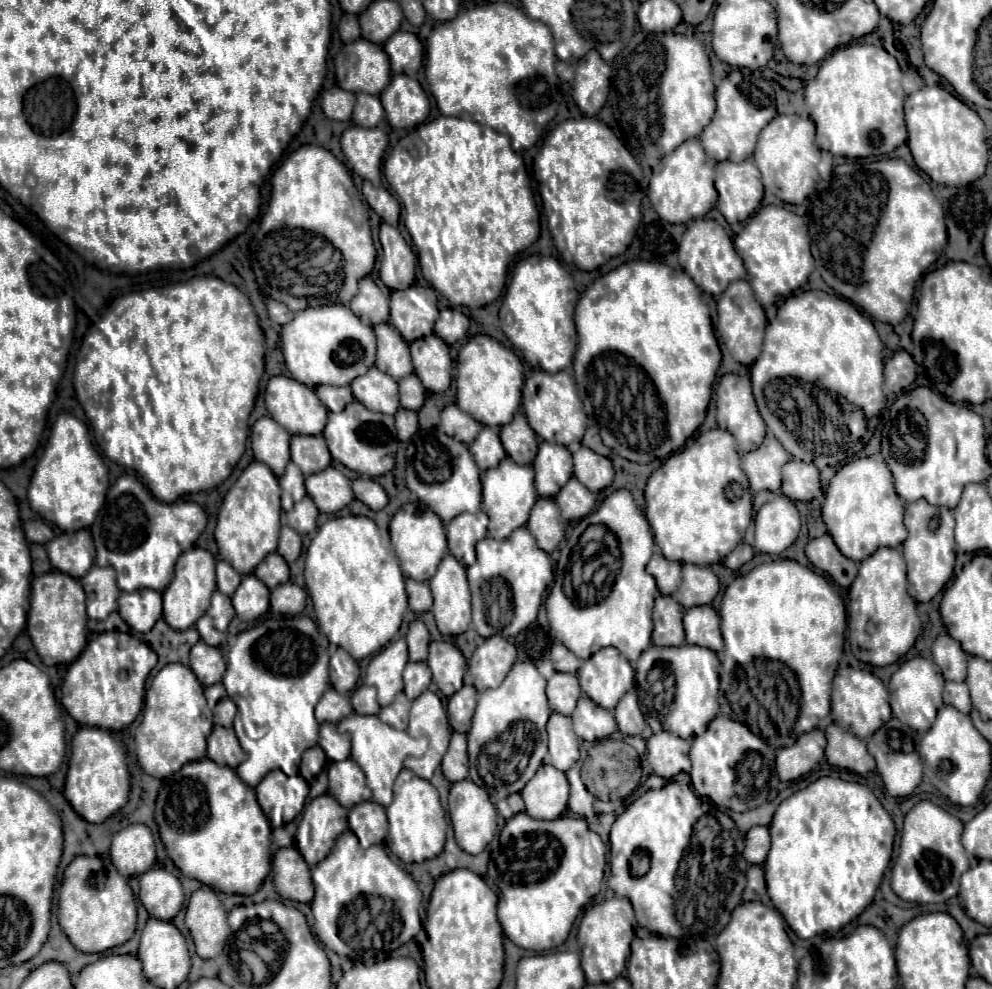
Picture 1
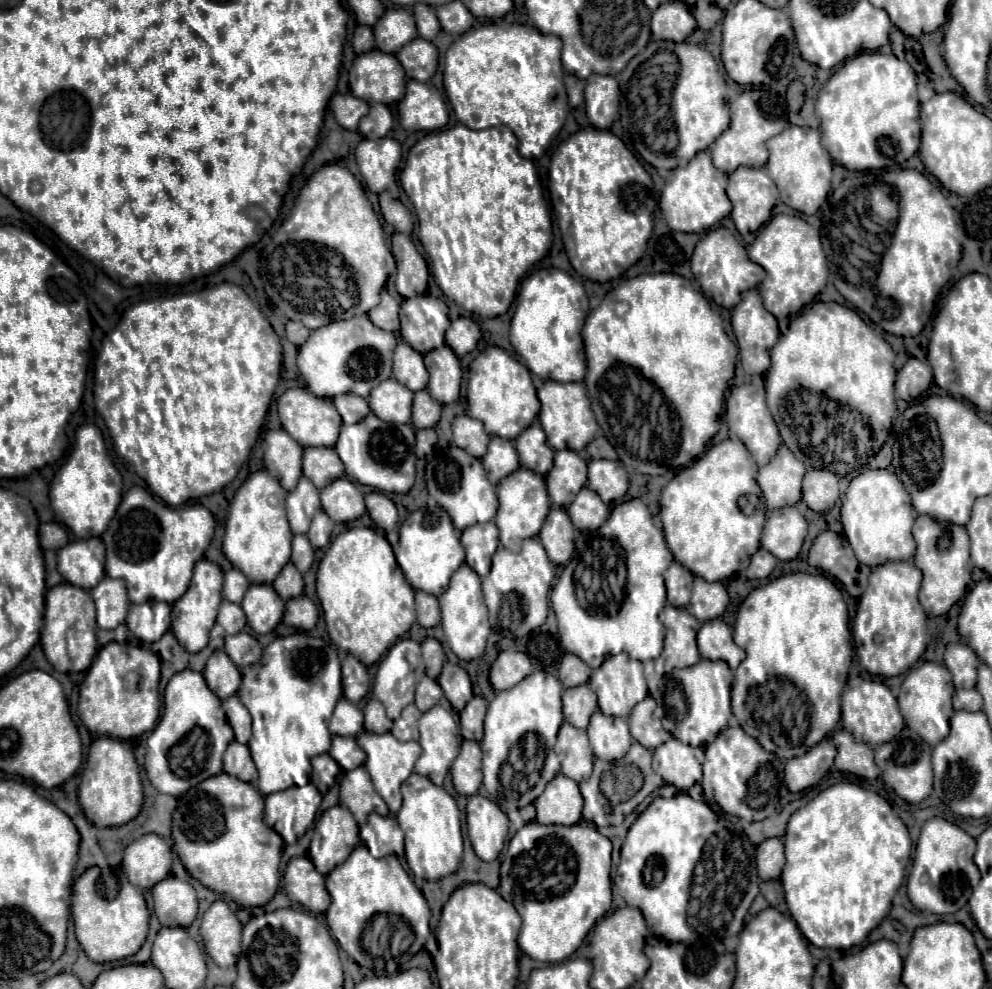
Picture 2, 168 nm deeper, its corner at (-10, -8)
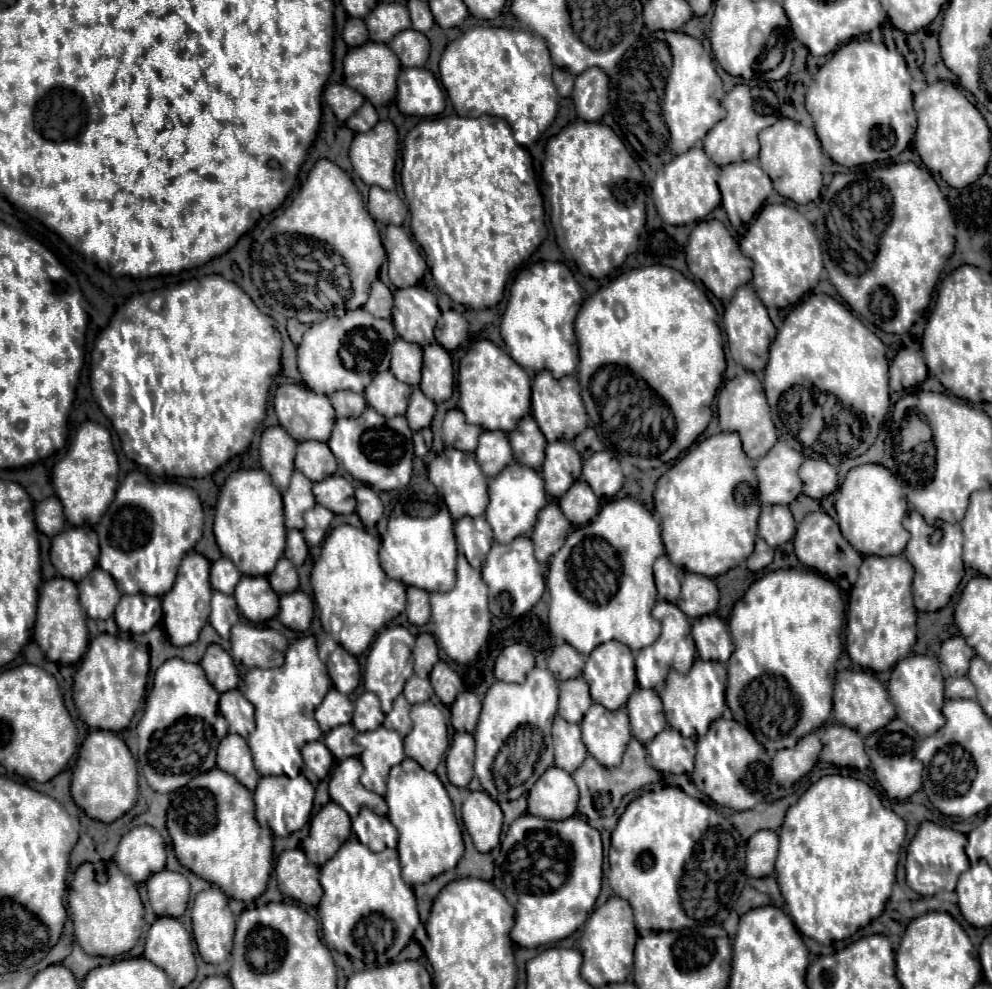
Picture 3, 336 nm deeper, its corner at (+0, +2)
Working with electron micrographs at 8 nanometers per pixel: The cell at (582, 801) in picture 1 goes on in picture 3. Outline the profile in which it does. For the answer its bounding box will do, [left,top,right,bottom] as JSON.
[573,740,661,820]

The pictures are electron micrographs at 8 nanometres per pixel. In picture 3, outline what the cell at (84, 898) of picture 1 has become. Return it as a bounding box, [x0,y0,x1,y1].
[69,864,143,956]

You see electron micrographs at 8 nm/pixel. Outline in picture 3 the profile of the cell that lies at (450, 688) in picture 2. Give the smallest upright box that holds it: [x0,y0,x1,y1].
[431,662,463,706]

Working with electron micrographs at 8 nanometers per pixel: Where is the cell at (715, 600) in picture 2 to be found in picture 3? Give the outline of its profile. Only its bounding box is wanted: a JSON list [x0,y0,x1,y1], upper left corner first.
[677,572,719,618]

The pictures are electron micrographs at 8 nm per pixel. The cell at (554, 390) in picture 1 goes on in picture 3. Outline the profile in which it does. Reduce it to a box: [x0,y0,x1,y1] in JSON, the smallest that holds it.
[531,370,587,442]

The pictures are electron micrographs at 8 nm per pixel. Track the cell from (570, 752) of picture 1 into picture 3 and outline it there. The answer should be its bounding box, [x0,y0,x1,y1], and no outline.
[553,716,587,774]

